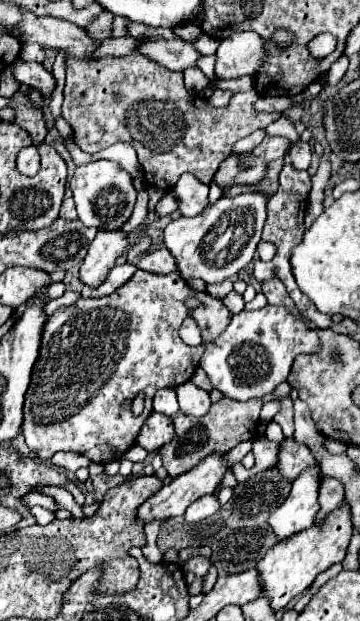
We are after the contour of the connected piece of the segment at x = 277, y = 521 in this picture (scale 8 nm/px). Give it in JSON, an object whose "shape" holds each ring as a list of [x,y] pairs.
{"shape":[[[316,462],[310,470],[302,470],[302,474],[294,480],[290,496],[268,520],[278,540],[314,524],[314,518],[318,516],[318,482],[322,482],[322,478],[324,474]]]}

